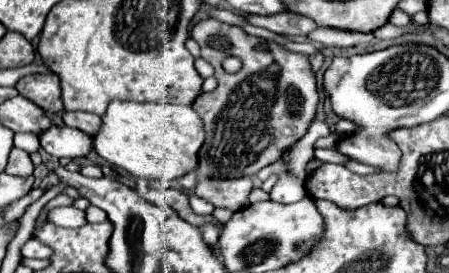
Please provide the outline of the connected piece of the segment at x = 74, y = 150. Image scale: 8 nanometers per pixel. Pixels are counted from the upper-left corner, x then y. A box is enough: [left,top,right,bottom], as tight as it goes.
[39,125,91,159]

